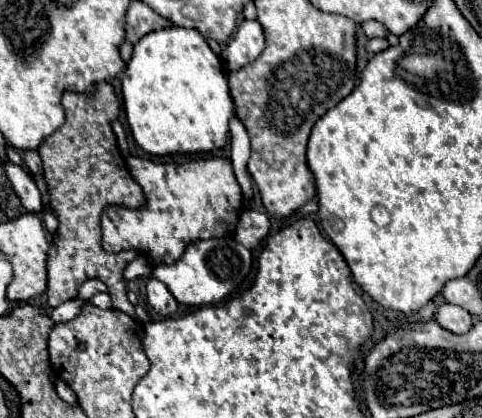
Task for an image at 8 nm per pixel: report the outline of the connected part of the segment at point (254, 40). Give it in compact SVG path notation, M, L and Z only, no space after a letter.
M242 20L226 50L220 54L226 70L238 70L254 62L264 50L264 30L258 20Z

